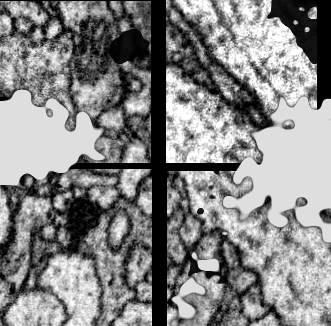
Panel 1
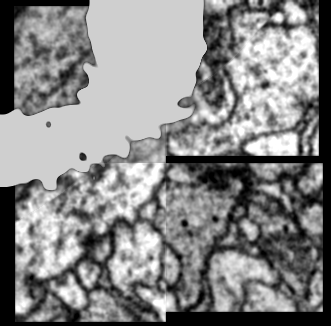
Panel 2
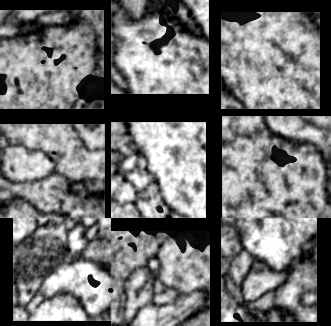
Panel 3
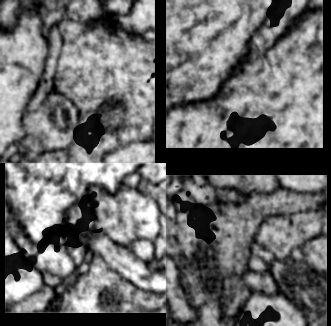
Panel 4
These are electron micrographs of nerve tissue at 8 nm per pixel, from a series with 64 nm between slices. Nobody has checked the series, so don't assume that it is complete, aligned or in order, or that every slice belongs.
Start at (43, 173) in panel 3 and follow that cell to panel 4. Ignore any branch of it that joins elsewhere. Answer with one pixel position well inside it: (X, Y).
(137, 162)

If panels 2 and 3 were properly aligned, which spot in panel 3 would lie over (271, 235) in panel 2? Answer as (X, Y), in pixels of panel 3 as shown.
(55, 238)

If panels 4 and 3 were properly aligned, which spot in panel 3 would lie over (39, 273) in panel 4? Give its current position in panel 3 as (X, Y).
(276, 294)

